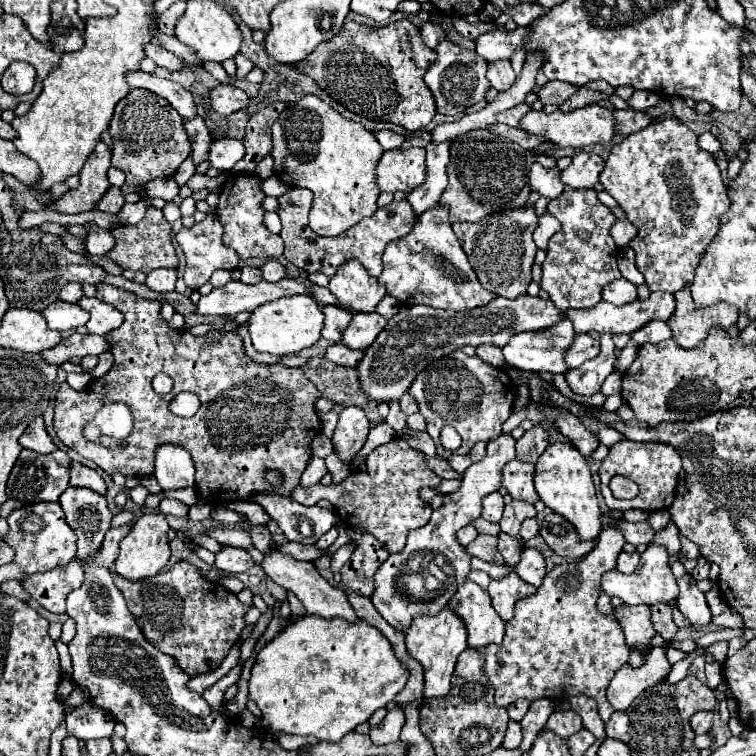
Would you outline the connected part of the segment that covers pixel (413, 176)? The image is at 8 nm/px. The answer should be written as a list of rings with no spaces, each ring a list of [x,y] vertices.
[[[421,147],[385,151],[377,165],[377,185],[381,191],[403,191],[409,195],[415,187],[425,183],[425,177],[425,149]]]

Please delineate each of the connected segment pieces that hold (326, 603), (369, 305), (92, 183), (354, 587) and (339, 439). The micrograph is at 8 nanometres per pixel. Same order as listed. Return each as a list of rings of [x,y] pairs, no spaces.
[[[271,547],[271,551],[263,555],[261,567],[263,567],[263,571],[267,573],[269,579],[273,579],[277,585],[285,587],[287,591],[293,591],[293,593],[299,597],[299,601],[305,605],[307,613],[311,613],[311,615],[321,615],[321,617],[325,617],[325,619],[343,617],[343,619],[347,619],[347,621],[359,621],[359,617],[355,615],[353,607],[351,607],[349,601],[347,601],[347,595],[345,595],[341,589],[329,585],[329,583],[319,575],[319,571],[315,569],[313,563],[297,561],[297,559],[293,559],[293,557],[289,557],[289,555],[281,553],[279,549],[273,549],[273,547]]]
[[[349,259],[337,269],[333,279],[329,279],[329,289],[349,311],[373,313],[385,297],[385,287],[371,277],[357,259]]]
[[[99,141],[95,151],[87,157],[83,169],[79,171],[79,177],[81,177],[79,187],[67,191],[51,209],[57,213],[93,211],[95,205],[111,187],[107,179],[109,167],[111,167],[111,151],[103,141]]]
[[[347,529],[347,535],[357,547],[351,559],[341,567],[341,581],[357,595],[371,597],[375,589],[373,575],[391,553],[385,549],[385,545],[381,545],[381,541],[363,529]]]
[[[345,407],[339,413],[339,423],[331,437],[335,455],[349,465],[355,459],[355,455],[361,451],[369,429],[371,423],[365,417],[365,411],[361,411],[359,407]]]

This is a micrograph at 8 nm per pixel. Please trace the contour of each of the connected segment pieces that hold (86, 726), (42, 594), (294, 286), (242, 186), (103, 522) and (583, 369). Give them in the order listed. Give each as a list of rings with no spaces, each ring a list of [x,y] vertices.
[[[85,703],[75,707],[67,717],[65,717],[69,735],[89,741],[89,739],[99,739],[99,737],[111,737],[115,719],[105,713],[105,709],[97,709],[93,703]]]
[[[73,559],[65,567],[57,567],[47,573],[35,573],[29,575],[23,583],[25,591],[47,611],[51,613],[65,613],[65,599],[67,595],[81,585],[85,579],[85,573],[81,565]]]
[[[285,277],[283,281],[269,283],[261,281],[257,285],[245,285],[241,281],[229,281],[225,287],[213,289],[209,295],[203,295],[197,305],[197,315],[237,315],[241,311],[253,311],[259,305],[291,295],[311,295],[313,289],[305,287],[305,283]]]
[[[231,175],[219,195],[219,205],[215,209],[217,219],[221,221],[225,233],[223,233],[223,243],[231,247],[241,259],[249,257],[263,257],[263,259],[277,259],[283,255],[283,239],[279,235],[271,235],[271,231],[265,229],[263,225],[263,193],[259,189],[259,177],[257,175]]]
[[[69,487],[59,497],[59,503],[65,511],[67,525],[77,533],[77,561],[91,561],[99,553],[101,541],[111,527],[113,513],[107,507],[105,497],[97,495],[91,489]]]
[[[605,333],[601,335],[599,343],[601,343],[601,353],[599,357],[585,361],[581,367],[577,369],[569,369],[565,373],[565,381],[569,385],[569,389],[577,395],[593,395],[599,393],[605,377],[613,371],[613,361],[615,361],[615,345],[613,345],[613,335]]]

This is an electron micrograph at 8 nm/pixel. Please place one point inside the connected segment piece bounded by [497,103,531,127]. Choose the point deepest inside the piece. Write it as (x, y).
(512, 117)

